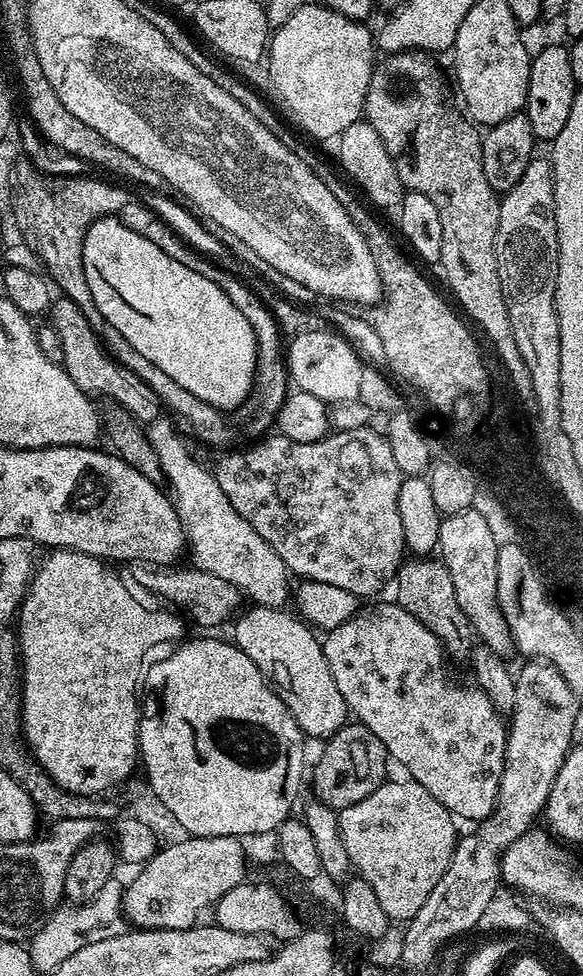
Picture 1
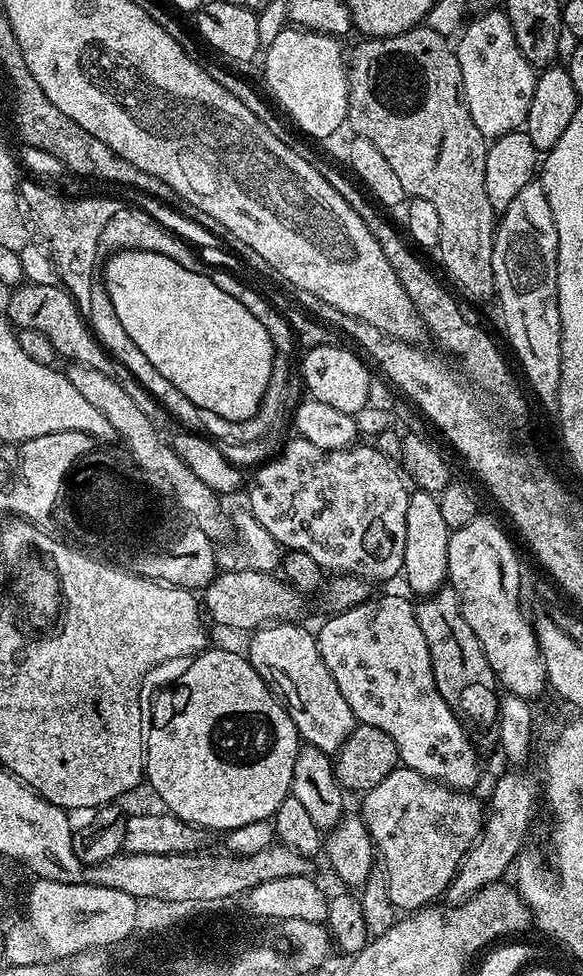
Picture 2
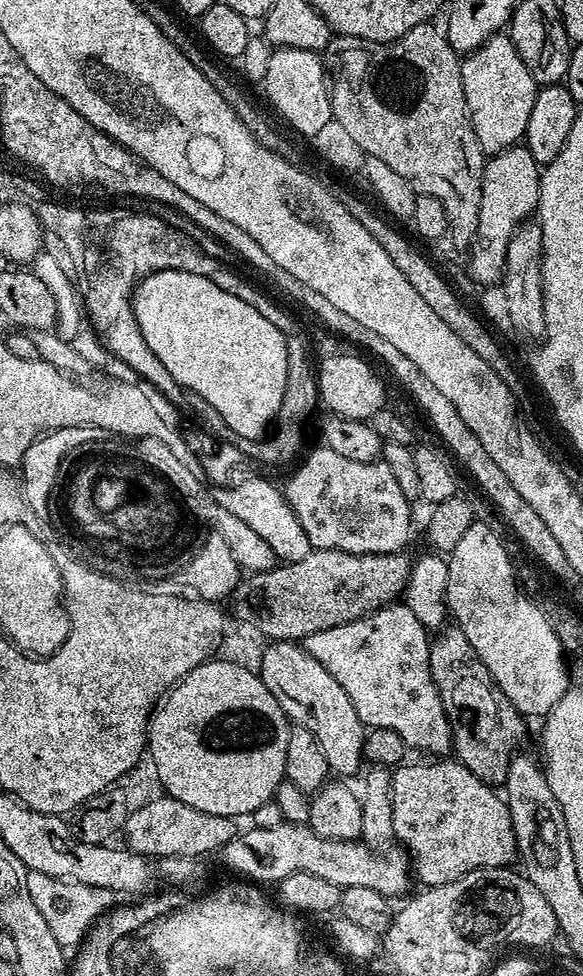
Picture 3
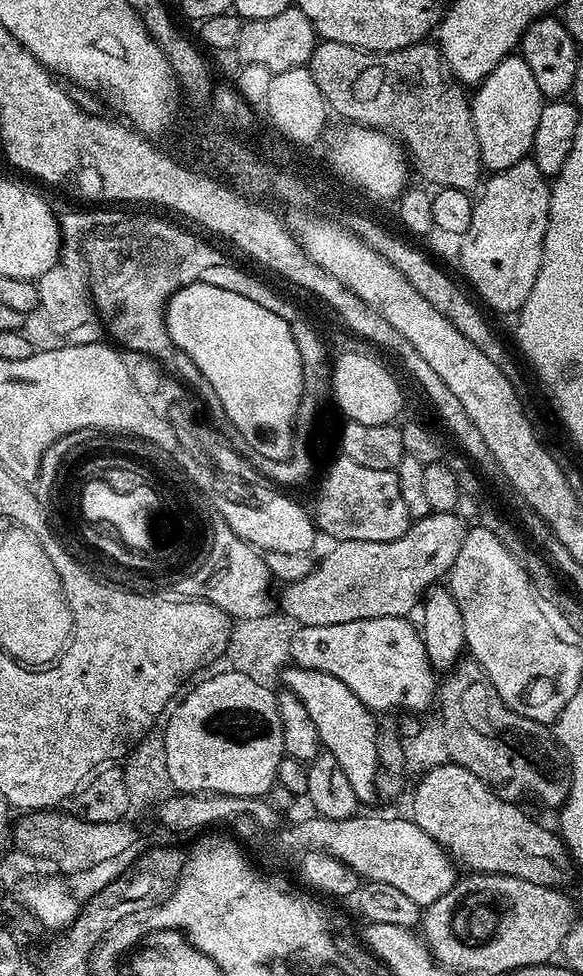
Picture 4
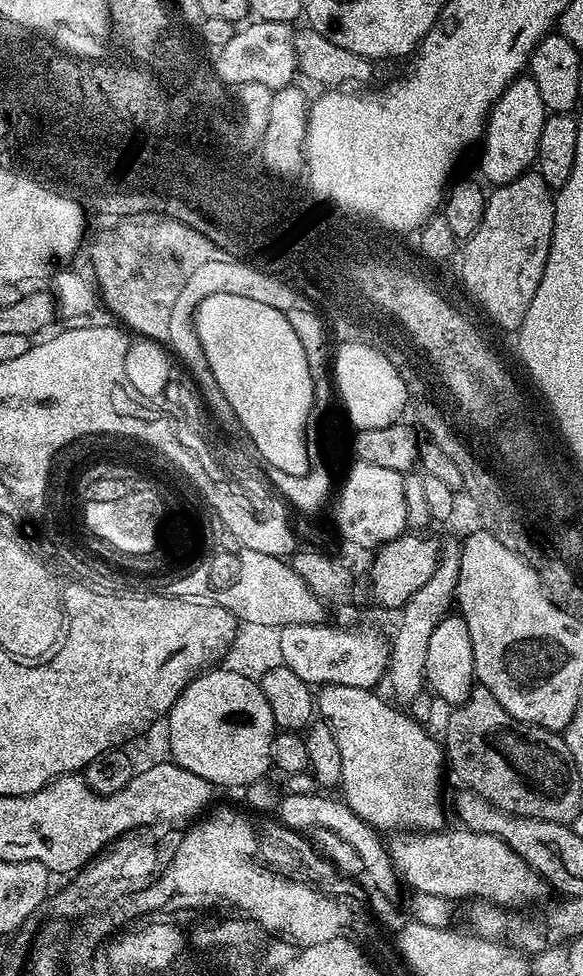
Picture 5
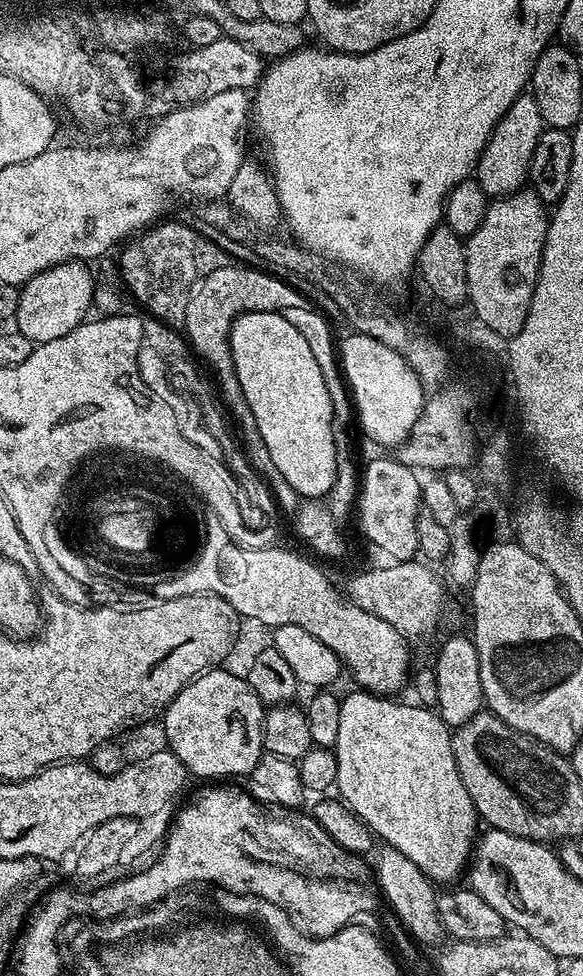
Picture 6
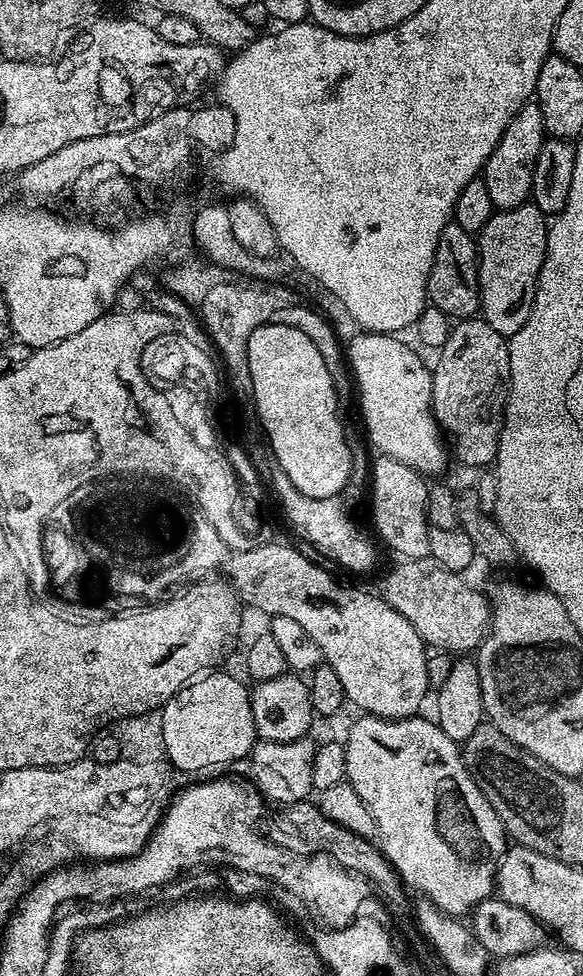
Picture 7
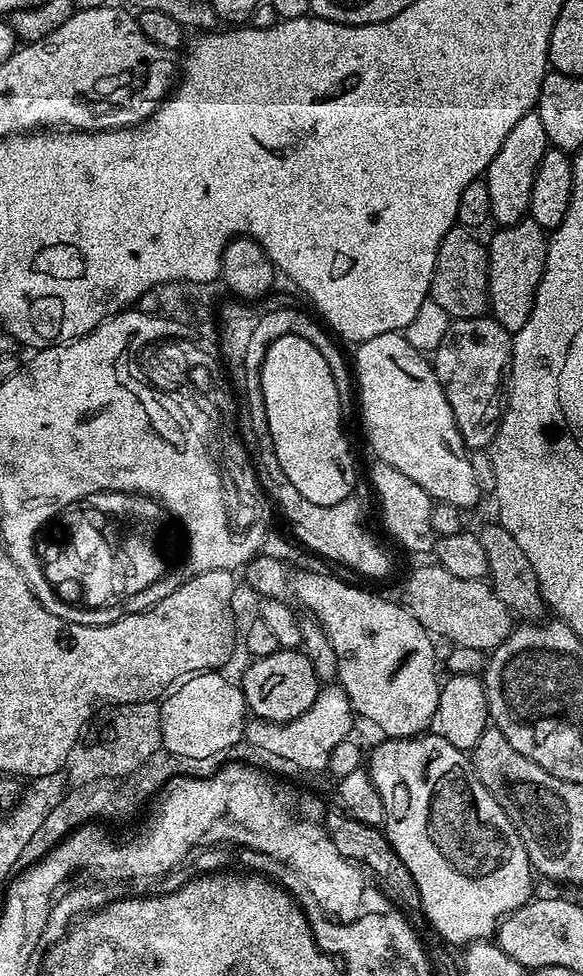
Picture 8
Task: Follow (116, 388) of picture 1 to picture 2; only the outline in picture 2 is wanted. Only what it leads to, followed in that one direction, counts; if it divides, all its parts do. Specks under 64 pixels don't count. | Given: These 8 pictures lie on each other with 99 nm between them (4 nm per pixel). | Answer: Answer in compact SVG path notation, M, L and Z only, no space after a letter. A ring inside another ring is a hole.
M25 283L11 289L6 315L17 329L39 330L50 338L57 357L61 361L90 366L94 370L102 370L102 374L119 377L122 369L111 356L105 352L101 344L96 343L92 329L86 316L80 312L74 298L60 284L42 286Z

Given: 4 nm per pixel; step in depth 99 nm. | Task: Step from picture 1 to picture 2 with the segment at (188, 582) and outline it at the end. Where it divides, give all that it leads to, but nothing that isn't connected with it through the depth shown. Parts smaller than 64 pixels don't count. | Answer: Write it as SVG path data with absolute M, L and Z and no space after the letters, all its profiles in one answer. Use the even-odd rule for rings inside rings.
M240 568L236 572L221 571L202 589L202 608L212 624L244 627L249 630L263 628L265 624L292 622L304 608L299 591L287 580L270 572L255 572Z

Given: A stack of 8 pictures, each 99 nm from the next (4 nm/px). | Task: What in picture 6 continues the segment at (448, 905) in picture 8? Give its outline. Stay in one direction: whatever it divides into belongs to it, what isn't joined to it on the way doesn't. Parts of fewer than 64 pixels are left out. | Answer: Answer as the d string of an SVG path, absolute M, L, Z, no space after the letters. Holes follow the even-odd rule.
M363 690L355 691L350 693L348 697L345 695L341 699L340 709L338 710L338 742L334 749L336 761L338 762L338 778L336 779L335 791L338 793L339 799L347 804L350 811L361 822L367 824L373 837L380 839L381 836L384 839L383 843L387 847L396 848L402 854L406 854L406 858L410 858L410 862L414 862L414 866L418 866L418 870L426 873L428 879L437 885L451 885L448 884L451 880L456 880L459 876L461 879L465 875L478 839L478 831L476 832L476 824L478 825L476 807L474 806L474 802L470 802L470 794L466 794L466 786L462 786L462 778L456 769L454 754L452 753L452 732L431 707L421 706L415 702L399 704L396 698L389 698L384 694Z

